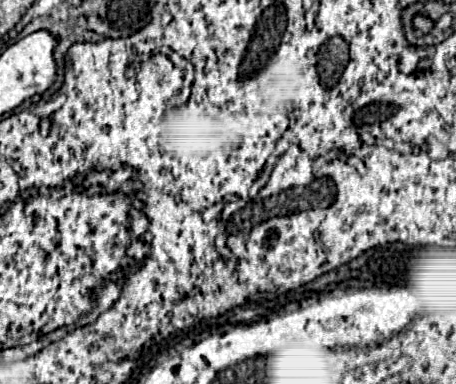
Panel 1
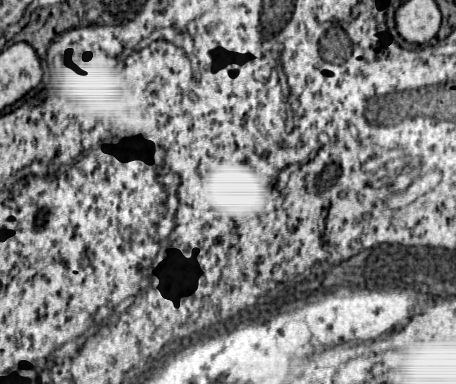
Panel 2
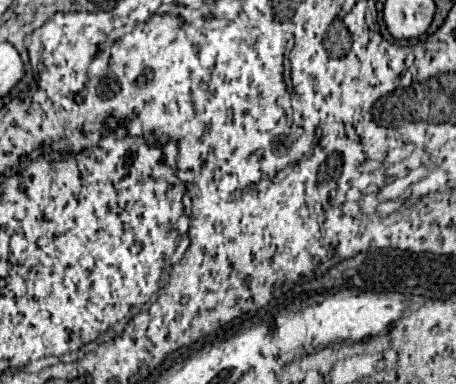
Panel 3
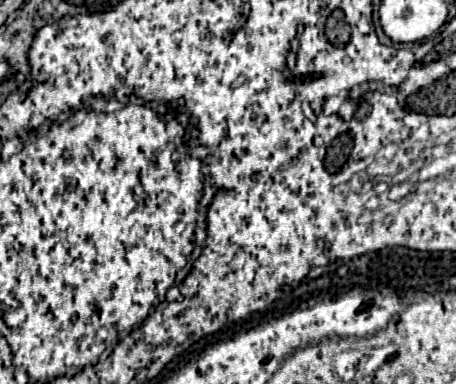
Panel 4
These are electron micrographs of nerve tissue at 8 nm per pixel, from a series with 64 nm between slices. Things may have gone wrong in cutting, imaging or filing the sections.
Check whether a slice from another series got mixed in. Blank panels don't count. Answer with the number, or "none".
none

